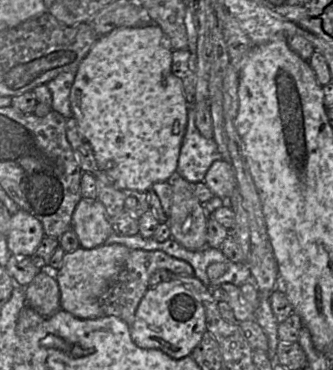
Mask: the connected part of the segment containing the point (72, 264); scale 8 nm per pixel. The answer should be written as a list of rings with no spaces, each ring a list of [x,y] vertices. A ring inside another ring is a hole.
[[[104,244],[93,249],[79,247],[73,252],[66,252],[61,261],[61,267],[53,273],[60,290],[60,309],[72,314],[78,319],[96,319],[104,316],[100,307],[101,297],[117,279],[129,253],[130,250],[120,244]]]

